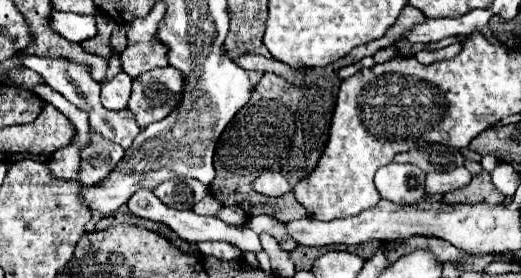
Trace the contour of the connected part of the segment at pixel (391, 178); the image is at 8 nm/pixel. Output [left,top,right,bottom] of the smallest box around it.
[374,162,426,204]

